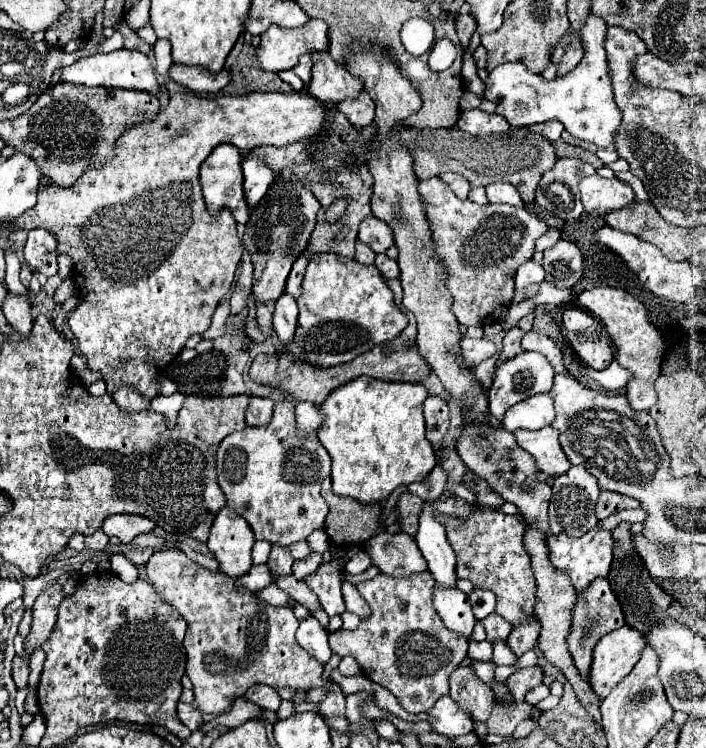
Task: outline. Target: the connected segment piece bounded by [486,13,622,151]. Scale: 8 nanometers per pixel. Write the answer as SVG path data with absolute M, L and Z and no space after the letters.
M588 13L586 25L582 27L584 57L566 77L554 81L546 81L544 77L530 73L520 63L498 65L490 73L490 79L486 83L486 99L496 105L494 113L502 115L514 127L526 127L558 119L566 127L566 131L576 139L594 143L602 149L616 151L614 137L622 121L622 113L614 103L612 81L608 75L608 59L604 51L604 37L606 23L602 21L602 17L594 17L594 13Z

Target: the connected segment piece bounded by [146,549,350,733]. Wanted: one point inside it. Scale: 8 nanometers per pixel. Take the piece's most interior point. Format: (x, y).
(233, 641)

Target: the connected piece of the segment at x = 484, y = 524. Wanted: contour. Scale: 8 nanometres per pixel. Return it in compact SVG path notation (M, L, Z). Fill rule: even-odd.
M474 505L472 517L468 517L466 521L442 515L438 515L438 521L446 525L448 541L456 551L458 579L470 579L474 587L492 589L498 597L496 613L510 621L510 625L518 625L518 621L526 621L526 617L536 617L536 581L530 567L530 555L524 547L526 523L520 515L506 515L492 507Z

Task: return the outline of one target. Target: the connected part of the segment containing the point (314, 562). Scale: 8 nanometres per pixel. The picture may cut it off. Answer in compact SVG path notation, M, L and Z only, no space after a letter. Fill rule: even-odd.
M310 553L308 557L304 557L304 559L300 559L300 561L294 561L294 565L292 565L294 577L296 577L296 579L304 579L306 575L314 573L320 563L322 563L322 555L320 555L320 553Z

